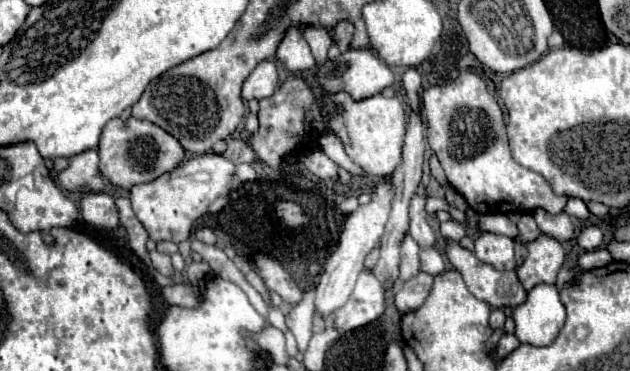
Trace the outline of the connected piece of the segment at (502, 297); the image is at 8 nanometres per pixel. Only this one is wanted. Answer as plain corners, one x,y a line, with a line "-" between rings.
448,242
446,254
448,254
448,260
454,264
454,268
462,274
468,290
470,290
478,300
484,300
484,302
490,304
492,308
506,308
506,306
516,308
516,306
520,306
520,304
526,300
528,292
526,292
524,286
520,284
520,280
518,280
518,276
516,276
516,270
508,270
508,272
504,270
504,272
500,272
500,270
496,270
494,266
478,260
478,258
474,256
474,252
462,248
458,242

